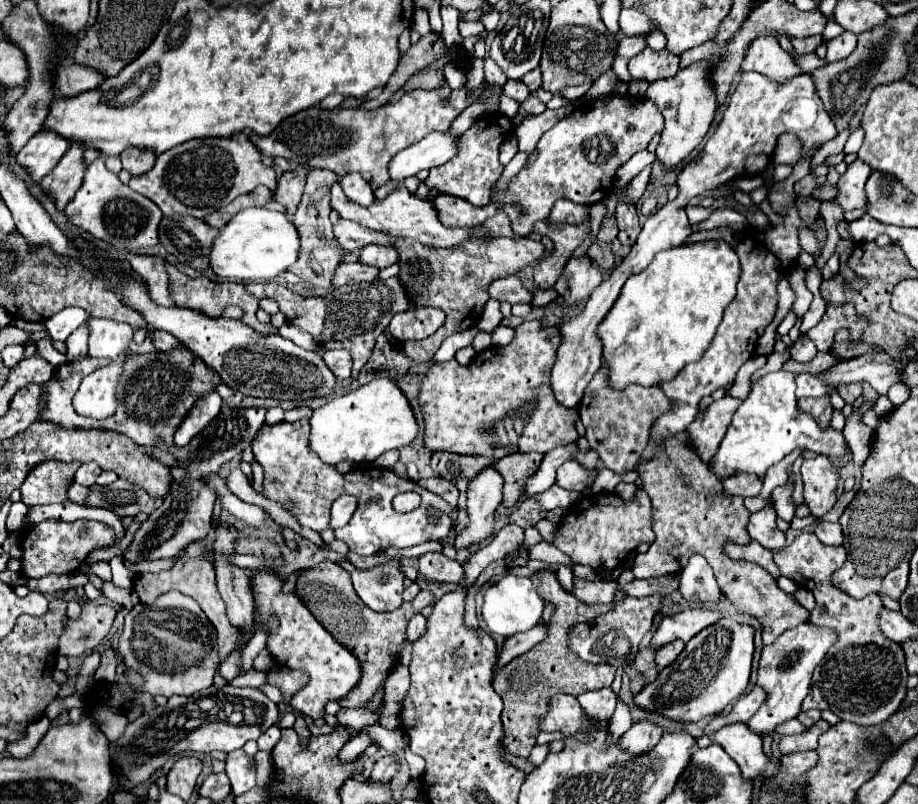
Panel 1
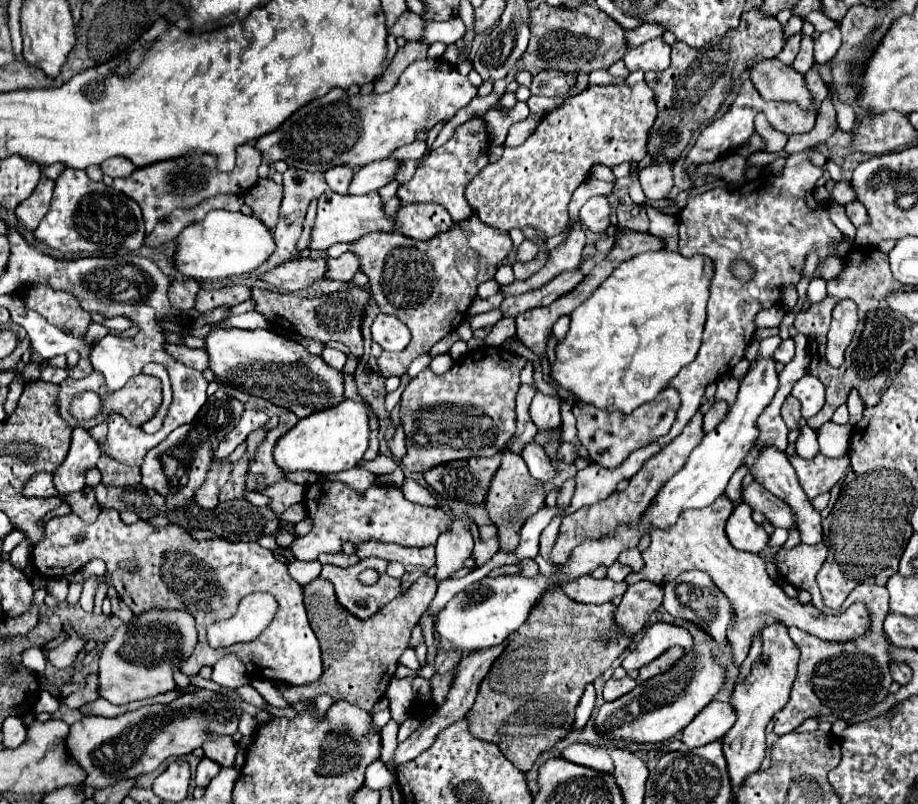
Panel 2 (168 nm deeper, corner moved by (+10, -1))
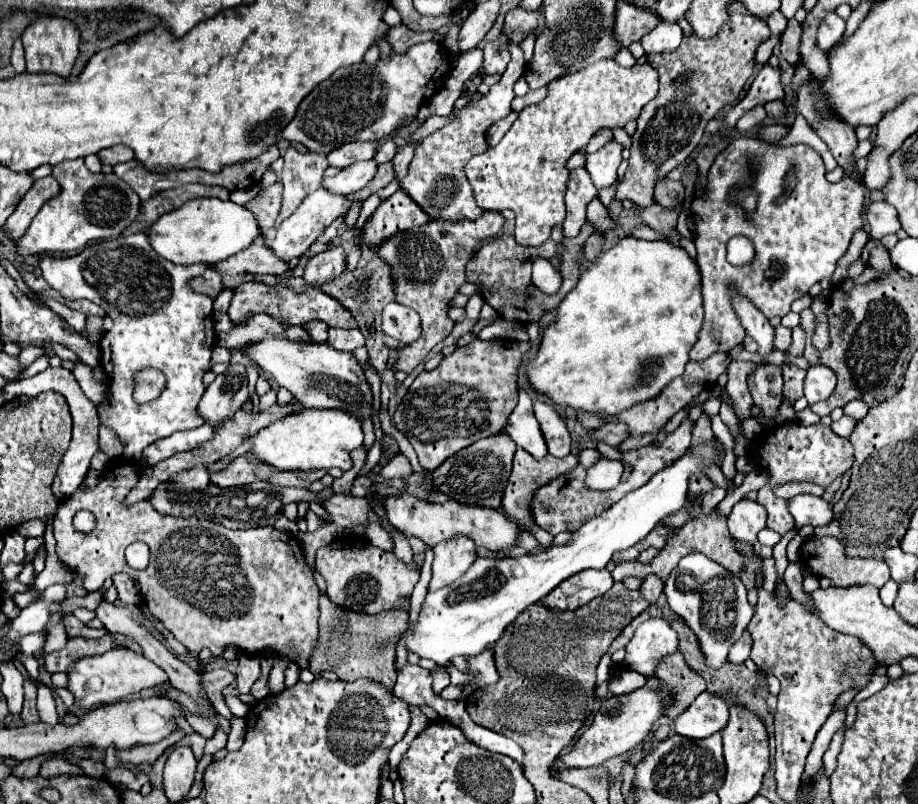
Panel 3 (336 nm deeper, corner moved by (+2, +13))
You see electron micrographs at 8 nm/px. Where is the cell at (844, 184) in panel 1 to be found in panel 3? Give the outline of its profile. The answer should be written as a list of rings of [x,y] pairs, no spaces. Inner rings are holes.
[[[885,201],[871,203],[865,211],[865,221],[869,225],[873,239],[881,239],[881,237],[885,237],[889,233],[897,233],[901,229],[897,209],[893,209],[893,205],[889,205]]]

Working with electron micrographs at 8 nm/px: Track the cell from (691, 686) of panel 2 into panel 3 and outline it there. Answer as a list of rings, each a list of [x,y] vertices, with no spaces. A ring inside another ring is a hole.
[[[649,685],[629,695],[603,699],[589,729],[583,731],[575,741],[575,745],[571,747],[571,751],[559,755],[555,763],[563,765],[565,769],[587,769],[587,767],[597,767],[615,755],[623,755],[625,751],[639,745],[647,735],[651,735],[653,723],[661,715],[665,715],[665,707],[667,707],[665,695],[659,689],[651,689]]]

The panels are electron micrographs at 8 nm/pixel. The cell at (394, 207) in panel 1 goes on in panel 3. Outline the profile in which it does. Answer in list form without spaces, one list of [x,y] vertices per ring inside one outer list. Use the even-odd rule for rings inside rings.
[[[317,189],[315,193],[311,193],[309,197],[305,197],[305,201],[301,201],[301,205],[297,207],[297,211],[287,217],[273,239],[265,239],[265,247],[269,247],[277,259],[289,263],[291,259],[295,257],[301,257],[309,245],[341,215],[345,215],[349,211],[349,207],[353,205],[355,201],[349,201],[345,195],[333,195],[333,193],[327,193],[325,189]]]

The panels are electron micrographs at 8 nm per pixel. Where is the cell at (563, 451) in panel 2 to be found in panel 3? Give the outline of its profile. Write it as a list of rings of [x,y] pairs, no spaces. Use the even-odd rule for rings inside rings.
[[[607,423],[603,429],[593,431],[593,435],[597,441],[603,439],[611,447],[617,447],[619,443],[623,443],[629,437],[629,433],[625,433],[625,425],[621,425],[621,423]]]

